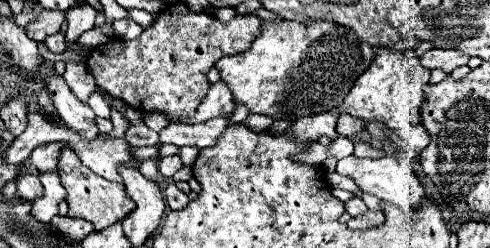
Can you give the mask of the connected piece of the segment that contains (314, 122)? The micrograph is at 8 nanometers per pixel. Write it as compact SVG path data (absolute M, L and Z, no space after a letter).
M332 109L332 111L324 111L324 113L312 113L306 117L300 117L294 127L288 127L288 133L296 133L296 137L300 137L300 141L316 141L320 135L326 135L330 139L334 139L336 133L336 121L338 121L340 109Z

